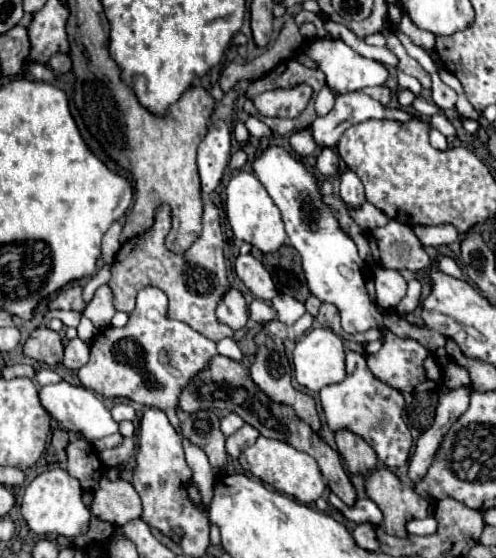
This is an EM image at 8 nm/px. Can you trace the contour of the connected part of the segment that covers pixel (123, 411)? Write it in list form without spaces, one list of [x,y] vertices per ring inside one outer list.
[[[117,402],[113,408],[111,408],[111,412],[113,412],[113,418],[117,420],[117,422],[123,422],[123,420],[135,420],[135,410],[133,410],[133,406],[131,404],[127,404],[127,402]]]

